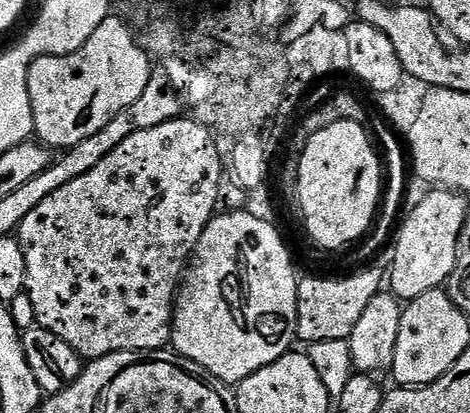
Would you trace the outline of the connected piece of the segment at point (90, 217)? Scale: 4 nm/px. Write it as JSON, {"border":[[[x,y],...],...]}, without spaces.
{"border":[[[191,116],[175,118],[172,122],[165,124],[157,124],[157,128],[145,128],[145,132],[137,132],[133,136],[129,136],[129,140],[125,140],[125,144],[117,144],[117,148],[113,148],[113,152],[109,152],[109,156],[105,156],[105,160],[101,160],[101,164],[97,164],[97,168],[89,168],[89,172],[85,172],[85,176],[77,176],[73,180],[69,180],[69,184],[65,184],[61,188],[57,188],[57,192],[53,192],[53,196],[45,196],[45,200],[41,200],[41,204],[37,204],[37,208],[33,208],[33,212],[29,212],[29,216],[25,216],[25,220],[20,224],[17,237],[21,248],[25,252],[25,268],[27,269],[27,284],[25,293],[29,296],[29,300],[33,300],[33,312],[35,313],[35,321],[38,325],[43,326],[49,332],[53,332],[57,336],[61,336],[61,340],[65,340],[65,344],[72,346],[79,355],[84,359],[94,360],[103,358],[107,354],[116,354],[117,352],[137,352],[138,350],[162,350],[171,341],[171,319],[175,317],[175,300],[177,291],[181,285],[181,279],[184,277],[185,271],[188,269],[189,263],[194,255],[197,244],[201,240],[201,236],[205,232],[205,228],[215,217],[219,202],[219,185],[223,182],[223,171],[225,165],[221,160],[218,152],[219,142],[214,138],[205,127],[199,122],[194,122]]]}

